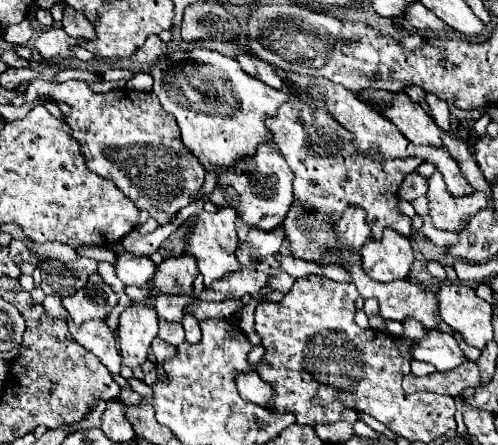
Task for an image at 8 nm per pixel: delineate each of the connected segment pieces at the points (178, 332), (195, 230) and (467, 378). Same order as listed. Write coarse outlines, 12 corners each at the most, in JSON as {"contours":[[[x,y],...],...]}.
{"contours":[[[159,320],[157,338],[179,346],[185,332],[179,322]],[[201,212],[189,224],[185,254],[195,254],[209,286],[239,270],[237,212]],[[473,360],[449,372],[403,378],[405,392],[453,398],[481,386]]]}

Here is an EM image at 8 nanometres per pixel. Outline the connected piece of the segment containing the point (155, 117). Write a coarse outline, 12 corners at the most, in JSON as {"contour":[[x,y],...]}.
{"contour":[[41,84],[87,168],[159,226],[205,170],[153,92]]}

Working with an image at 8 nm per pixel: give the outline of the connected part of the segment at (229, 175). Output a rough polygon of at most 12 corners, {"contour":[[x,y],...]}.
{"contour":[[261,144],[227,170],[229,204],[249,228],[277,228],[293,204],[293,174]]}

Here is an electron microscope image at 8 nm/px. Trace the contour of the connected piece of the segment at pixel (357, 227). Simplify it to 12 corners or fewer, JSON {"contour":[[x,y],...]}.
{"contour":[[361,208],[343,212],[337,232],[353,250],[371,238]]}

